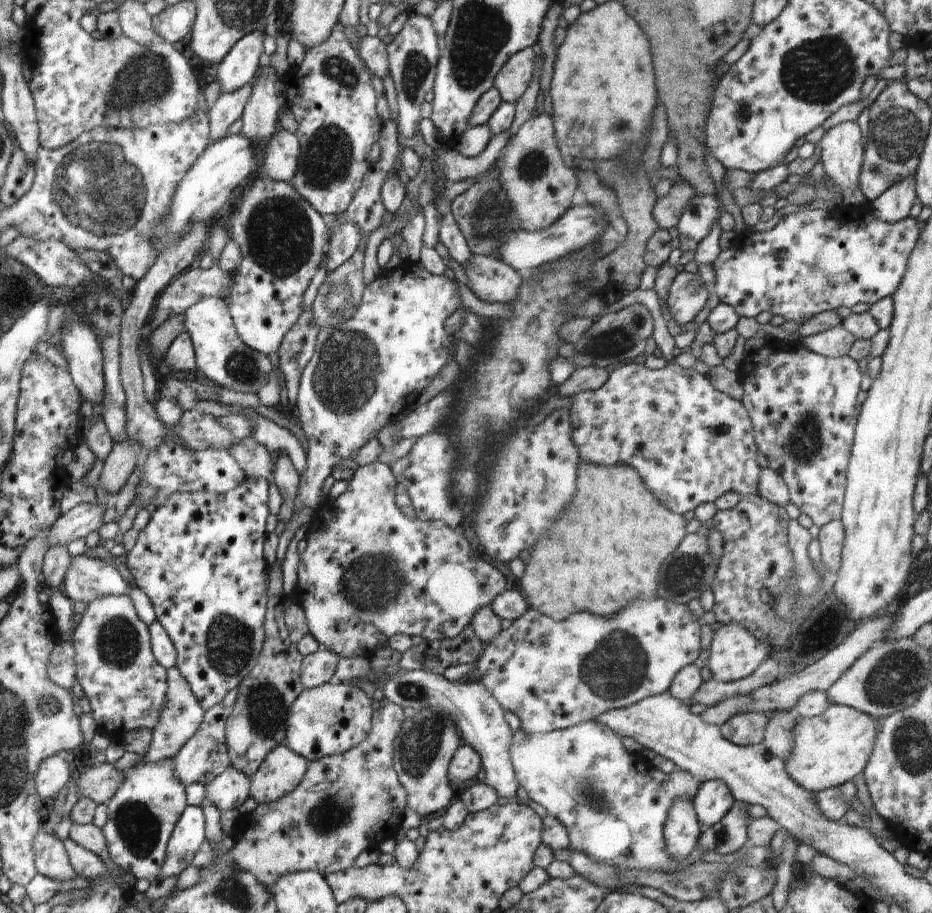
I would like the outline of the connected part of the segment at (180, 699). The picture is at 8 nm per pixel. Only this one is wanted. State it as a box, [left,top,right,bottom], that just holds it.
[137,666,205,766]

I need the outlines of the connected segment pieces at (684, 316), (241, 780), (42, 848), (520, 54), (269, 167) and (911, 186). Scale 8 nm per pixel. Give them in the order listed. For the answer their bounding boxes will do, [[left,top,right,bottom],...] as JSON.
[[666,272,709,326],[205,766,251,811],[34,829,78,882],[494,46,535,103],[262,128,299,183],[872,175,916,223]]

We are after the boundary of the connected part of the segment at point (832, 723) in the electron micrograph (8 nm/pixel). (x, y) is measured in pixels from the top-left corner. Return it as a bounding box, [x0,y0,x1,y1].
[785,705,877,792]

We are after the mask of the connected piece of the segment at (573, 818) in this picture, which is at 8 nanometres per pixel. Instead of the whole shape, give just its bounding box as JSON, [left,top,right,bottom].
[509,720,701,873]

